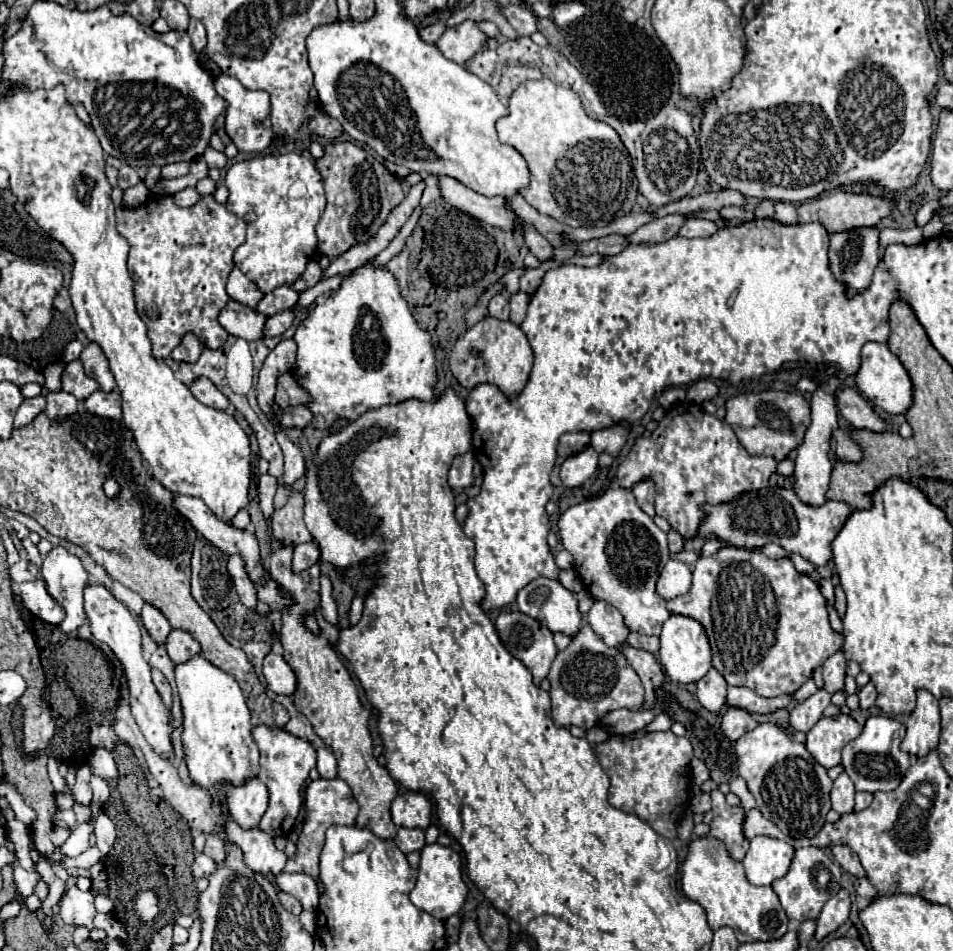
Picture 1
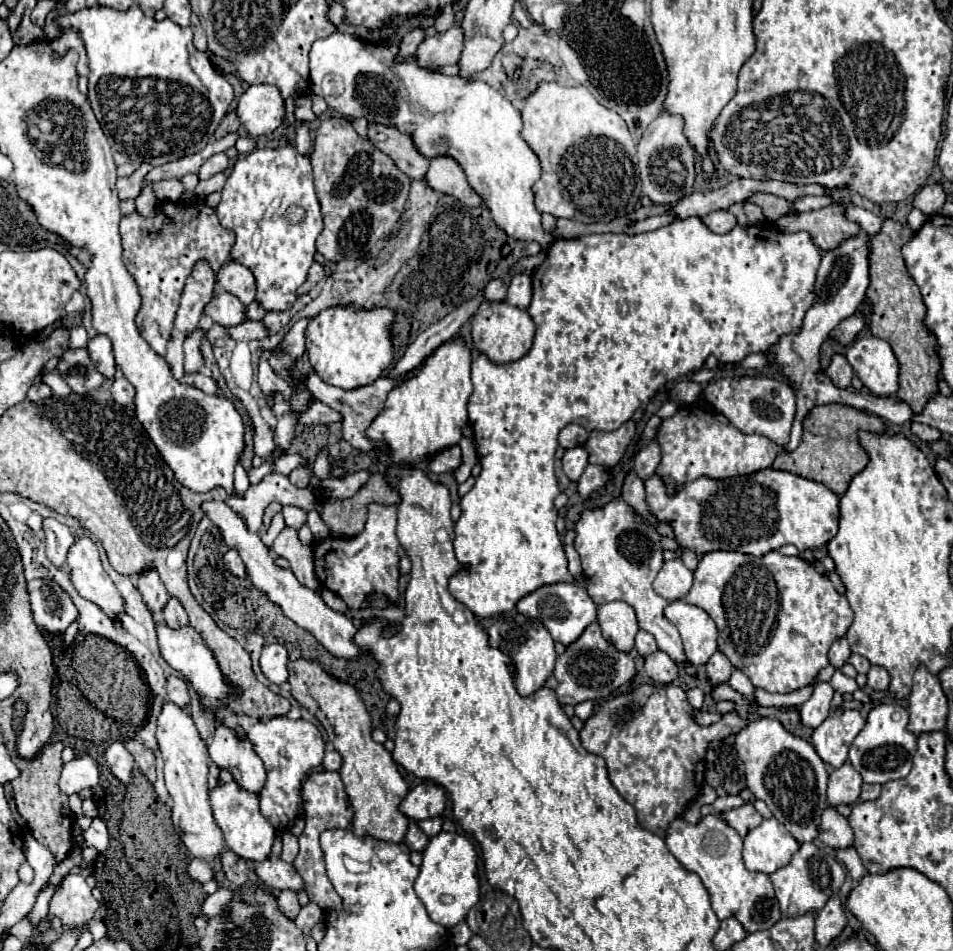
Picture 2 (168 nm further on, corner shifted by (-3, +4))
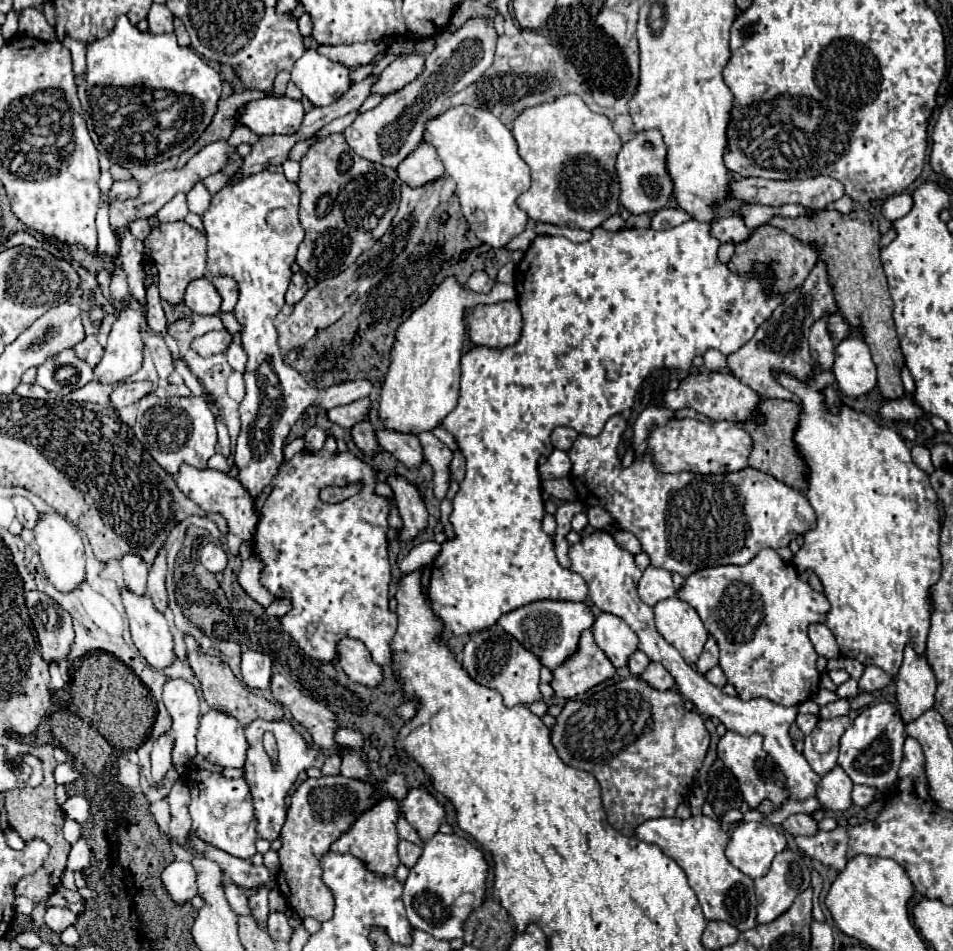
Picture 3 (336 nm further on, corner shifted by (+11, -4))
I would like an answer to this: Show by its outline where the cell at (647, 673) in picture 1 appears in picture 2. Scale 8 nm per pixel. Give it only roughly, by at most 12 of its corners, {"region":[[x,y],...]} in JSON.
{"region":[[665,651],[645,657],[645,673],[657,685],[677,679],[677,665]]}

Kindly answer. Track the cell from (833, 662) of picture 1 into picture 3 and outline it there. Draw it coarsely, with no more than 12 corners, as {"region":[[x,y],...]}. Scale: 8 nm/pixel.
{"region":[[823,623],[809,625],[815,651],[827,659],[839,657],[837,641]]}

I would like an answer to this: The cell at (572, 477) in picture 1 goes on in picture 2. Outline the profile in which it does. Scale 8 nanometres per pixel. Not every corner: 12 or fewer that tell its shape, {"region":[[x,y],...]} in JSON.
{"region":[[583,447],[567,449],[563,469],[577,481],[587,467],[589,455]]}

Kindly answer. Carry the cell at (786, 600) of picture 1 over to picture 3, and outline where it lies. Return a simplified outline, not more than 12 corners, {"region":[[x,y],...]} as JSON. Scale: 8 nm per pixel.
{"region":[[775,549],[679,597],[741,699],[819,691],[807,627],[829,601]]}

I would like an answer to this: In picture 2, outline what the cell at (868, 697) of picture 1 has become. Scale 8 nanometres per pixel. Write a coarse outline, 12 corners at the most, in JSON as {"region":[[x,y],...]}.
{"region":[[871,667],[867,687],[885,691],[889,687],[889,673],[883,667]]}

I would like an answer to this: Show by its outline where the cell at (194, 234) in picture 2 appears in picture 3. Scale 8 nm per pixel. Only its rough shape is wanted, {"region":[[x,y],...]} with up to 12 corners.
{"region":[[121,261],[109,293],[127,305],[107,337],[95,379],[115,385],[139,371],[145,315]]}

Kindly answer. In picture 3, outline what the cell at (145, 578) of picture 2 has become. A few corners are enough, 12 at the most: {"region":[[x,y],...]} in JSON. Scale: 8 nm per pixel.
{"region":[[125,555],[121,567],[127,589],[145,593],[149,565],[139,555]]}

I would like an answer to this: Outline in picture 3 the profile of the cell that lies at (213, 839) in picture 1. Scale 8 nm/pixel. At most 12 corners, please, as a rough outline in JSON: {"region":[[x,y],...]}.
{"region":[[225,885],[225,897],[237,915],[251,915],[245,891]]}

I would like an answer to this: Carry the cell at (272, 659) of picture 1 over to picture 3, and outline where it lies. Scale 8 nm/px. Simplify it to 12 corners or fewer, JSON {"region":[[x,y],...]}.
{"region":[[241,655],[241,675],[251,689],[267,689],[271,657]]}

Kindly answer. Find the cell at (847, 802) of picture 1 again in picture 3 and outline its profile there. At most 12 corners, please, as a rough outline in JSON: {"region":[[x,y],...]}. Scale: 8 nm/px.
{"region":[[837,765],[821,777],[817,799],[827,811],[851,807],[853,781]]}

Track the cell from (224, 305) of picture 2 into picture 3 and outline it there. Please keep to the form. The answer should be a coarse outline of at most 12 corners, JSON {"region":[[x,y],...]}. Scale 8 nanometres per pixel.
{"region":[[209,277],[193,279],[185,305],[199,315],[215,315],[221,295]]}

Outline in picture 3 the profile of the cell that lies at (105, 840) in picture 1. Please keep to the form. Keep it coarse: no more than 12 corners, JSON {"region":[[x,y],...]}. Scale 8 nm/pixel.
{"region":[[81,837],[69,853],[67,869],[89,867],[89,847]]}

